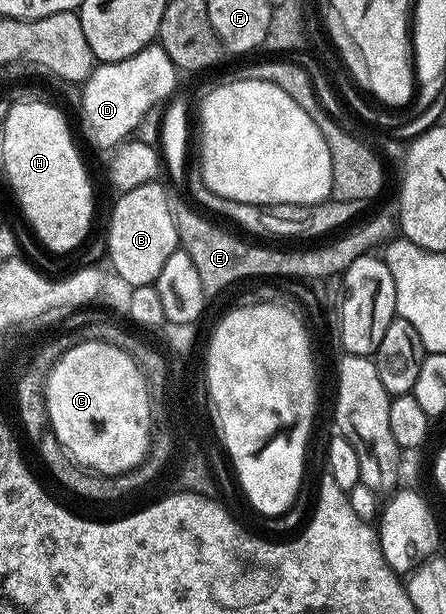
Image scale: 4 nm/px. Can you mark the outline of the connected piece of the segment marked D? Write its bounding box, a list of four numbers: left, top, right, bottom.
[82,43,181,150]

